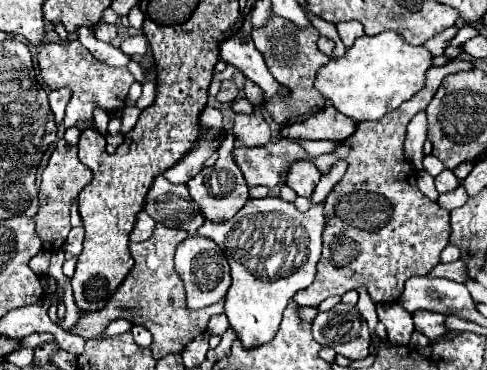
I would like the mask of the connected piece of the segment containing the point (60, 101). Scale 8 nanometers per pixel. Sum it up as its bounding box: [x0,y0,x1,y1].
[49,88,69,126]

